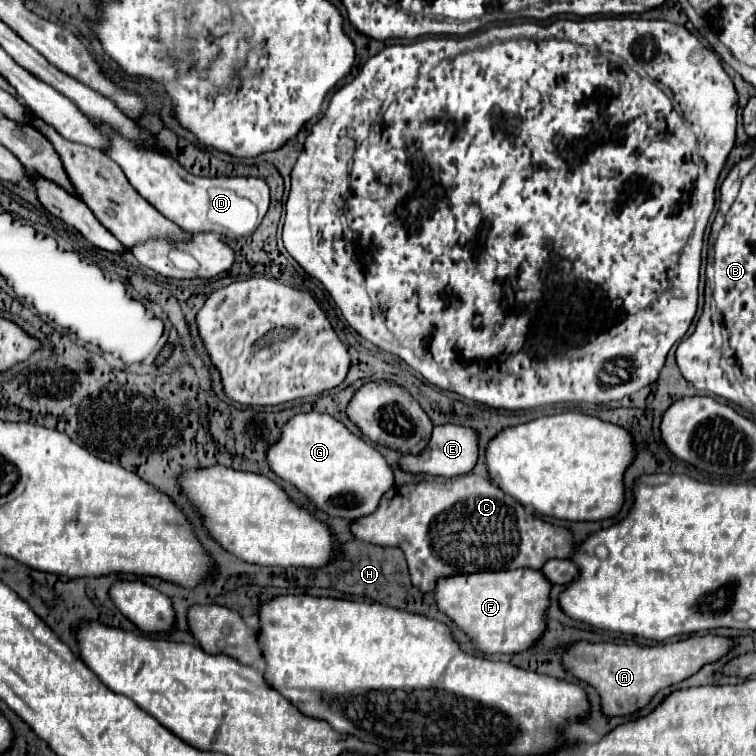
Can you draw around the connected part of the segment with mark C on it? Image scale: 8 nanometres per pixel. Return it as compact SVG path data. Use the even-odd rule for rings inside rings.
M467 473L445 481L419 481L413 485L393 487L383 495L377 511L363 519L357 519L351 527L357 539L373 545L399 547L409 563L411 581L421 591L433 591L435 583L443 577L479 573L479 571L505 571L517 567L541 569L549 559L565 559L575 553L575 537L569 529L551 525L537 515L529 513L519 501L505 495L487 477Z

